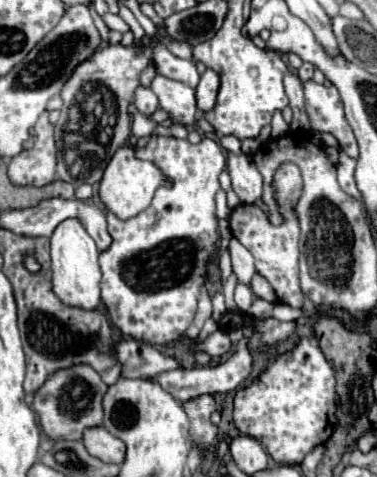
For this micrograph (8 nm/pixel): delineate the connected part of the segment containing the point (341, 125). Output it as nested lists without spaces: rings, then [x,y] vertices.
[[[314,81],[304,83],[306,93],[306,113],[310,117],[310,129],[320,133],[332,133],[340,147],[352,157],[358,159],[358,145],[354,133],[344,117],[344,107],[340,95],[334,87],[324,87]]]

